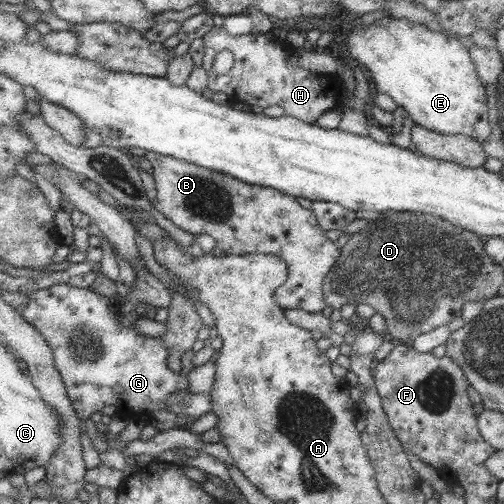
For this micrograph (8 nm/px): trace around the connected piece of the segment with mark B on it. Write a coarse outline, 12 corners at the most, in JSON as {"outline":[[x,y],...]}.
{"outline":[[146,152],[152,205],[223,254],[275,255],[283,310],[327,312],[339,250],[295,197]]}

